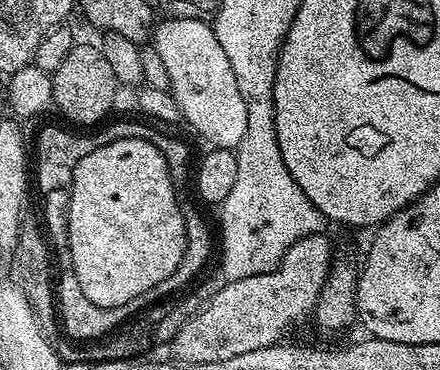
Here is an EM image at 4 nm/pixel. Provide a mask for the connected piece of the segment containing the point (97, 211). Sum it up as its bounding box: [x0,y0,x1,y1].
[68,138,185,308]

